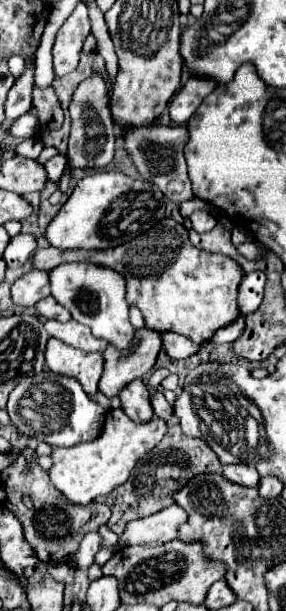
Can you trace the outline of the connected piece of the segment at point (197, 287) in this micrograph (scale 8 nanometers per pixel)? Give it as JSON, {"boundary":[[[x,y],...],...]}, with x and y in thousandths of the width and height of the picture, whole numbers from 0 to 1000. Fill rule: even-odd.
{"boundary":[[[573,355],[503,385],[364,411],[217,411],[196,404],[126,408],[112,437],[182,444],[217,430],[329,430],[385,437],[441,457],[441,489],[476,499],[510,532],[538,542],[608,542],[664,552],[678,561],[727,558],[762,538],[818,529],[839,516],[825,483],[846,460],[839,434],[776,417],[720,414],[678,404],[657,391],[657,378],[601,355]]]}

